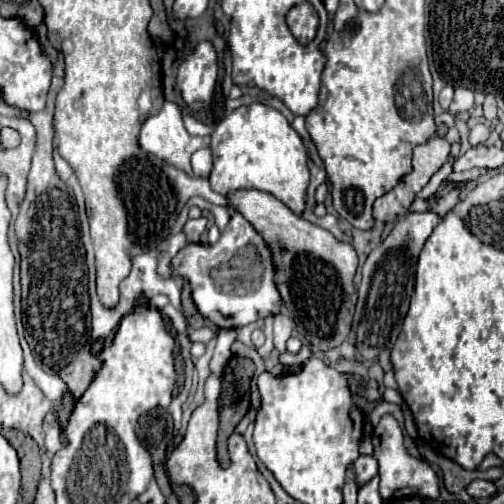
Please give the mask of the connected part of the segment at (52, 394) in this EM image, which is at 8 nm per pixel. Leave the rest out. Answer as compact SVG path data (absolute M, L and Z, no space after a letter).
M24 363L24 367L30 371L34 383L38 383L38 387L42 389L42 393L44 393L50 401L56 401L56 403L58 403L58 399L66 393L66 383L64 383L60 377L54 377L54 375L48 375L48 373L40 371L40 369L34 369L32 363L30 363L30 365Z

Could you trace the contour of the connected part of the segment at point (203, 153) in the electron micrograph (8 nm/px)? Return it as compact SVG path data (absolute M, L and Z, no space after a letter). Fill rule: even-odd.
M200 149L192 155L192 177L208 177L212 171L210 149Z

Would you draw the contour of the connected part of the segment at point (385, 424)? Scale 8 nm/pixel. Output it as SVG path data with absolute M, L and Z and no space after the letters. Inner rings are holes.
M384 415L380 423L374 427L372 433L372 445L374 445L374 457L378 461L378 475L380 475L380 495L386 503L392 503L396 499L404 497L420 497L420 499L436 499L438 497L438 477L434 469L412 455L408 455L404 447L404 437L398 421L392 415Z

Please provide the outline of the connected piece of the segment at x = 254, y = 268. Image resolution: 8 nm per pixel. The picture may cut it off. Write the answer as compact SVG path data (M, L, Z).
M232 211L222 239L212 245L188 243L172 261L172 275L186 277L192 285L192 299L200 315L222 329L240 329L252 321L280 313L280 293L276 291L272 271L272 251L262 235L240 215Z

